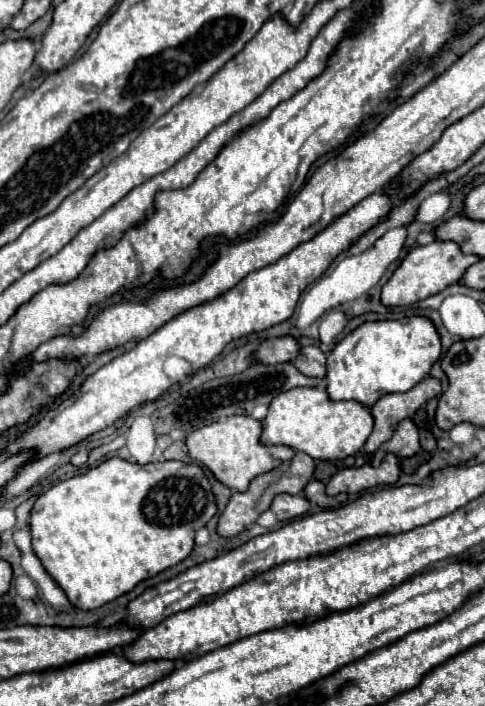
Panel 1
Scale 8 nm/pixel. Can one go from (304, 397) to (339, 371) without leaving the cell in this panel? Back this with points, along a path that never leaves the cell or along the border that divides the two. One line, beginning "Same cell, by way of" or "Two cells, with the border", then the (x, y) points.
Two cells, with the border (325, 388), (333, 402), (354, 400), (369, 409)

